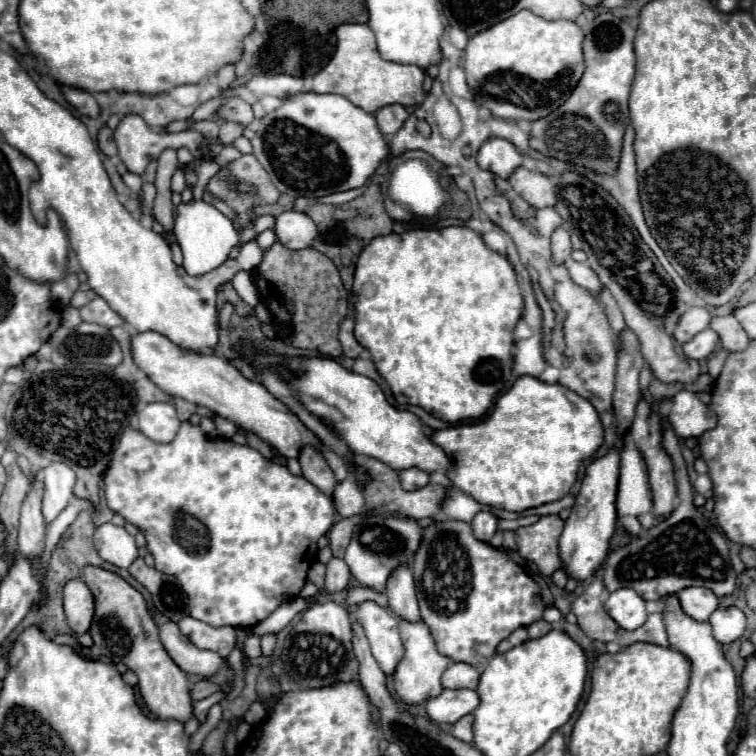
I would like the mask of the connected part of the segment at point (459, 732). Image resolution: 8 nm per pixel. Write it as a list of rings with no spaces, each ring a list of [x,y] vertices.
[[[468,714],[468,716],[460,718],[460,720],[452,726],[452,736],[456,736],[456,738],[458,738],[458,740],[462,740],[462,742],[472,744],[472,742],[474,742],[472,722],[474,722],[474,716],[472,716],[472,714]]]

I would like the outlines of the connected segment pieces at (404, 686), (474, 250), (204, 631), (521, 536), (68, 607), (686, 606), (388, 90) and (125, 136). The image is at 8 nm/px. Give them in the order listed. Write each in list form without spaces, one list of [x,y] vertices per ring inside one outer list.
[[[400,620],[400,636],[402,636],[402,642],[404,642],[404,654],[402,654],[398,666],[396,666],[394,674],[392,674],[394,692],[408,706],[424,704],[426,700],[436,698],[442,692],[440,676],[450,666],[450,658],[438,654],[434,638],[432,638],[432,634],[430,634],[430,630],[426,628],[424,622],[414,622],[412,624],[412,622]]]
[[[448,226],[442,230],[424,230],[424,228],[414,228],[406,230],[402,234],[386,234],[374,238],[358,256],[356,260],[356,272],[354,272],[354,308],[356,308],[356,326],[354,326],[354,336],[358,342],[372,354],[372,360],[382,374],[382,378],[388,382],[392,388],[394,396],[404,396],[406,404],[422,406],[428,414],[446,420],[446,422],[460,422],[466,418],[480,418],[488,412],[490,404],[494,398],[506,390],[510,372],[512,372],[512,332],[516,322],[522,316],[524,308],[524,298],[522,290],[516,280],[516,272],[512,264],[508,262],[506,256],[490,250],[482,236],[466,226]]]
[[[182,618],[182,622],[178,622],[180,632],[184,636],[190,638],[190,642],[202,650],[212,650],[218,652],[222,658],[228,658],[230,650],[236,644],[236,628],[232,626],[220,626],[214,628],[206,622],[200,622],[196,618]]]
[[[542,516],[536,524],[518,528],[518,554],[534,562],[544,576],[552,576],[552,572],[564,566],[558,552],[558,538],[562,530],[564,520],[560,516]]]
[[[70,580],[64,586],[64,612],[74,634],[80,636],[90,630],[94,616],[94,596],[82,580]]]
[[[706,588],[680,590],[678,598],[680,598],[682,610],[698,622],[706,622],[710,614],[718,608],[718,602],[720,602],[720,598],[712,590],[706,590]]]
[[[342,24],[336,30],[336,54],[314,76],[314,92],[334,93],[346,96],[354,106],[374,114],[388,104],[416,106],[424,100],[422,90],[424,72],[414,64],[386,62],[376,50],[374,32],[366,24]]]
[[[126,114],[120,120],[118,128],[114,130],[114,142],[118,146],[118,154],[120,154],[122,162],[126,164],[126,168],[134,174],[142,174],[146,170],[148,162],[158,158],[160,152],[166,148],[188,148],[194,158],[200,158],[202,156],[202,150],[200,150],[202,138],[204,136],[194,130],[186,130],[186,132],[178,132],[178,134],[156,134],[156,132],[152,132],[150,126],[146,126],[146,122],[142,122],[142,118],[138,118],[138,114]]]

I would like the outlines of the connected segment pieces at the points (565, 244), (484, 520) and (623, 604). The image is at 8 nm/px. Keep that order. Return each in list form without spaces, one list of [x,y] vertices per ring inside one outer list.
[[[558,228],[552,234],[552,258],[554,258],[554,264],[564,264],[566,260],[570,260],[570,254],[572,254],[570,234],[564,228]]]
[[[478,512],[474,516],[474,520],[470,522],[472,530],[474,530],[474,536],[482,542],[488,542],[492,538],[492,534],[498,530],[498,520],[492,512]]]
[[[614,590],[604,602],[604,610],[612,616],[612,620],[624,630],[636,630],[648,618],[646,602],[634,594],[634,590]]]

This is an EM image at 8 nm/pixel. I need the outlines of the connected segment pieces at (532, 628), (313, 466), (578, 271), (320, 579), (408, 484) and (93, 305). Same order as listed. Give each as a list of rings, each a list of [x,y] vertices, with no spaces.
[[[538,620],[538,622],[532,622],[526,630],[528,630],[530,638],[538,638],[538,636],[544,636],[546,632],[550,632],[552,624],[548,624],[546,620]]]
[[[304,448],[300,452],[300,466],[302,466],[302,476],[312,482],[318,490],[322,490],[326,496],[334,494],[336,488],[336,478],[334,472],[330,470],[328,462],[322,458],[322,454],[314,448]]]
[[[570,260],[566,264],[566,268],[570,270],[570,278],[574,280],[574,284],[586,288],[590,294],[598,296],[602,290],[604,290],[604,284],[600,282],[598,274],[588,266],[588,264],[582,264],[582,262],[574,262]]]
[[[312,564],[312,568],[308,570],[308,582],[316,584],[318,588],[322,588],[322,584],[324,584],[324,572],[326,572],[324,564]]]
[[[418,468],[400,470],[400,484],[404,490],[420,490],[428,482],[430,482],[430,476],[424,470],[418,470]]]
[[[96,296],[90,304],[82,306],[80,308],[80,316],[84,322],[94,322],[94,324],[100,324],[100,326],[106,326],[106,328],[114,328],[114,326],[122,326],[122,318],[106,304],[104,298]]]

